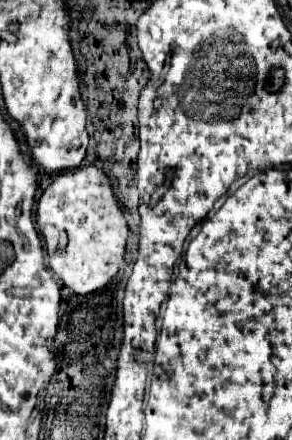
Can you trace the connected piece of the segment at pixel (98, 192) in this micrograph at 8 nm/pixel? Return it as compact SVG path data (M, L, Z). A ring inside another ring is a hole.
M79 166L61 172L39 198L37 224L45 236L51 270L75 294L85 296L105 288L119 272L129 238L129 224L101 168Z

